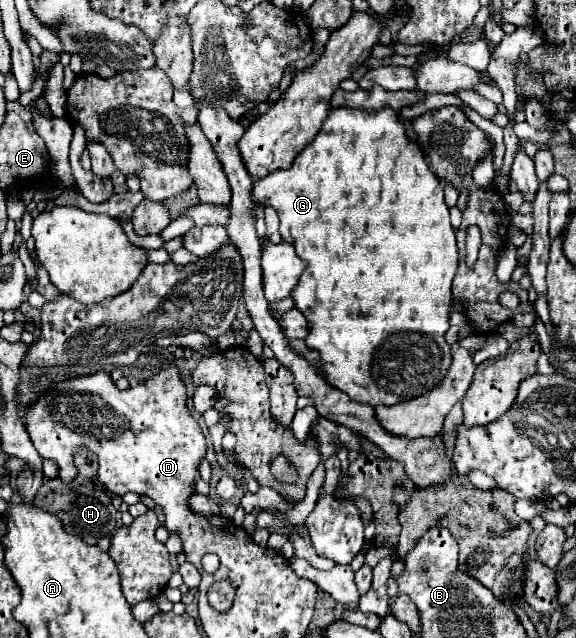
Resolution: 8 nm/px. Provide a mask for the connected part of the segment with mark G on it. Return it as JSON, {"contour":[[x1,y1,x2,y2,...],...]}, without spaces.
{"contour":[[347,107,331,109,315,141,311,141,305,153,299,153,299,157,295,157,291,169,271,173,265,179,255,181,251,189,251,199,257,207,263,205,263,207,273,207,277,211,279,233,283,241,291,243,297,255,307,263,303,275,299,277,299,283,291,291,291,297,295,301,295,307,307,319,309,335,305,337,305,345,307,349,319,353,319,371,331,387,347,393,351,401,367,403,375,407,379,403,397,405,397,403,415,399,419,395,425,395,445,379,451,365,451,349,449,349,449,343,445,341,445,333,449,329,449,313,451,313,451,299,453,299,451,281,457,271,455,231,449,221,449,207,445,205,443,189,437,175,431,171,421,149,407,139,405,129,403,125,399,125,399,121,395,121,395,111,391,107,385,107,377,113,367,113,363,109,347,109]]}

